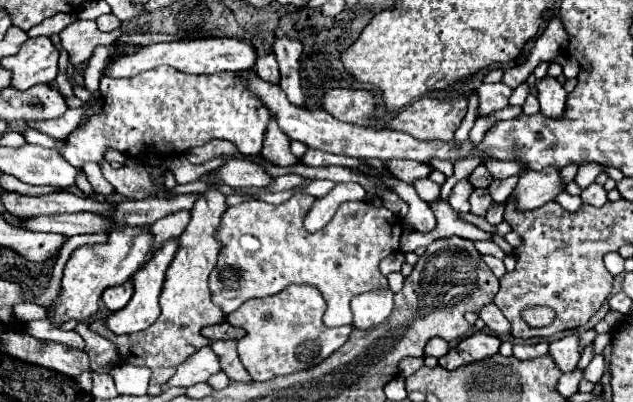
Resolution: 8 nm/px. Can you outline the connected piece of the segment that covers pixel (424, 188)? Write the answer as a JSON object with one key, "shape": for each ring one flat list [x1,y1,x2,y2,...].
{"shape":[[415,180,413,182,413,188,417,190,419,198,425,200,425,202,437,200,439,198,439,192,441,192,441,188,435,182,431,182,431,180]]}

